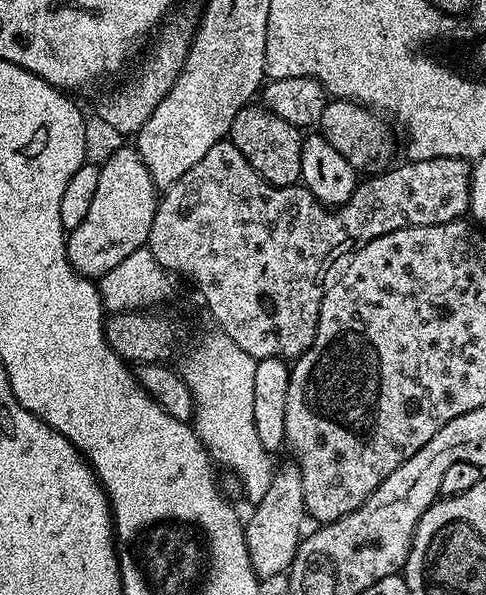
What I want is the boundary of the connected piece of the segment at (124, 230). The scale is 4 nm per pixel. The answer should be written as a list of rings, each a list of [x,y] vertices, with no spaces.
[[[134,147],[119,148],[107,161],[102,161],[89,214],[81,226],[66,233],[67,257],[75,271],[88,278],[98,278],[144,247],[153,226],[156,203],[155,183]]]

